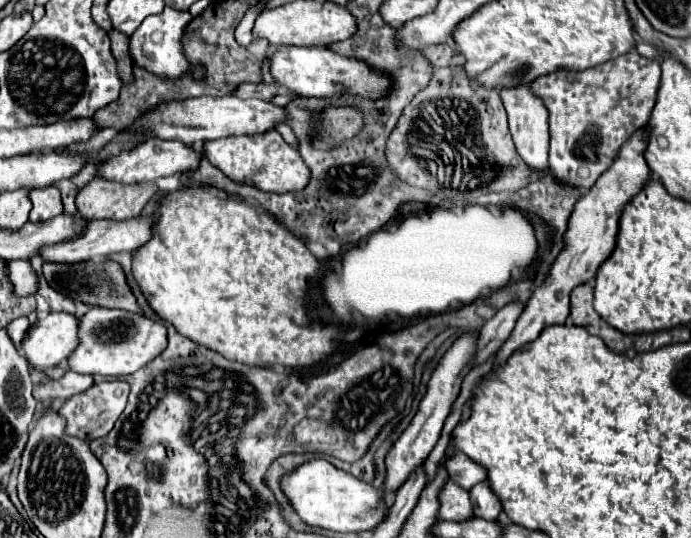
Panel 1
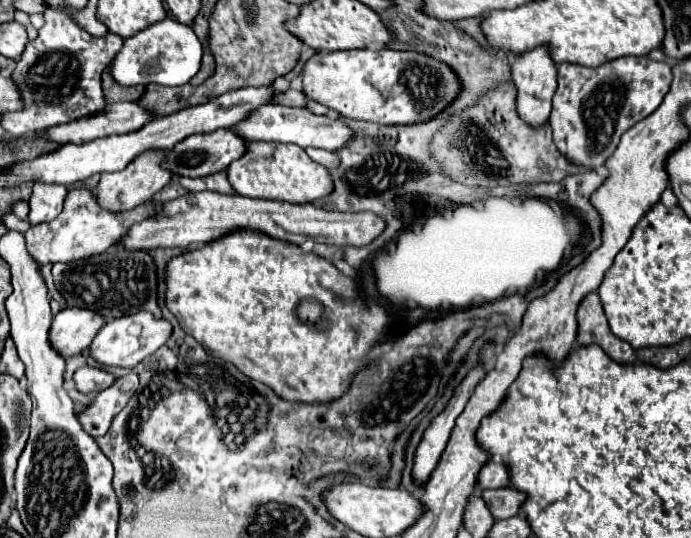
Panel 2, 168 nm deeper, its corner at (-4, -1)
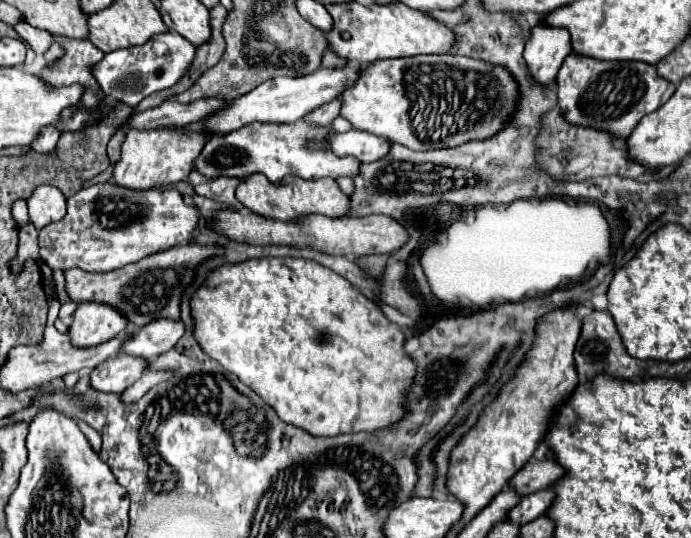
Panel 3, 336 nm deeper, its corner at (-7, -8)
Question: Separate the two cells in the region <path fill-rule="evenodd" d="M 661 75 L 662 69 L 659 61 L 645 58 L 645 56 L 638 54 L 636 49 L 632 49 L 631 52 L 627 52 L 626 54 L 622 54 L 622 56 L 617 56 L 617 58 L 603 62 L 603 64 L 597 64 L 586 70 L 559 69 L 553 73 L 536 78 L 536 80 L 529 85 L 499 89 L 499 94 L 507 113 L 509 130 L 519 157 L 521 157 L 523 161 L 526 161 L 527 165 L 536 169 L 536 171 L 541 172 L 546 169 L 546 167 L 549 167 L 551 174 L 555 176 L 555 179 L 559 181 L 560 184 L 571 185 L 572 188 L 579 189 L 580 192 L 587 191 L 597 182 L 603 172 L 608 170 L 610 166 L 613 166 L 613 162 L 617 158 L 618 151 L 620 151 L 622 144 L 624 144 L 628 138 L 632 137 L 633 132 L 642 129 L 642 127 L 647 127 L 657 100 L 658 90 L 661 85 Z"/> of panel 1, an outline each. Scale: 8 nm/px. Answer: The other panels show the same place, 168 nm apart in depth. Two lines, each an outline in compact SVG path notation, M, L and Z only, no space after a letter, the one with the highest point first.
M632 49L631 52L622 54L622 56L617 56L612 60L603 62L603 64L597 64L592 68L586 70L564 70L559 69L553 73L545 74L542 77L536 78L534 82L531 82L530 89L532 93L541 98L548 109L549 112L549 168L551 169L551 174L555 176L555 179L563 185L571 185L572 188L579 189L580 192L585 192L592 185L597 182L599 176L608 170L610 166L613 166L614 160L617 158L618 151L620 151L622 144L632 137L635 130L642 129L642 127L647 127L650 117L652 115L652 110L654 108L655 102L657 100L658 90L661 85L661 63L651 58L645 58L638 54L636 49Z
M530 85L499 89L508 125L519 157L536 171L549 167L549 112L544 102L532 93Z

